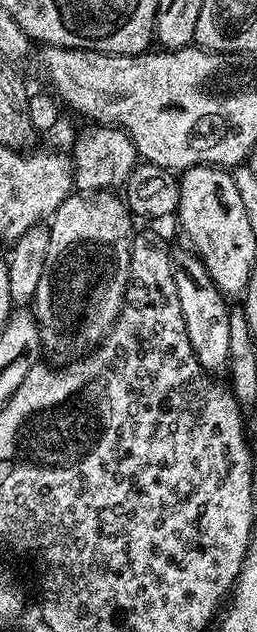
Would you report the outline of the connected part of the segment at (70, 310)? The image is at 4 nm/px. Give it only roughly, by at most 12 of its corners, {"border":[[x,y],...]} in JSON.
{"border":[[71,193],[48,220],[31,310],[50,364],[88,356],[125,304],[124,198]]}

